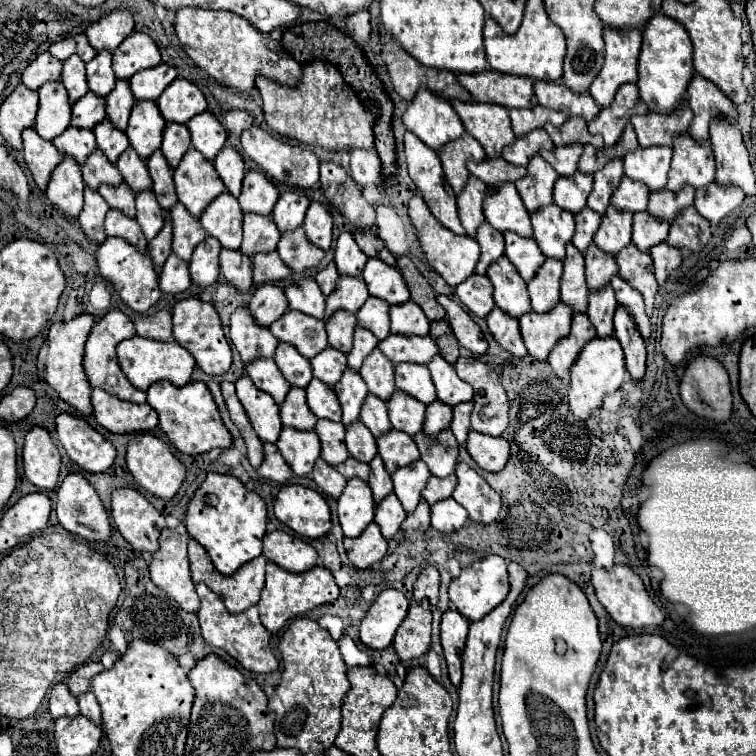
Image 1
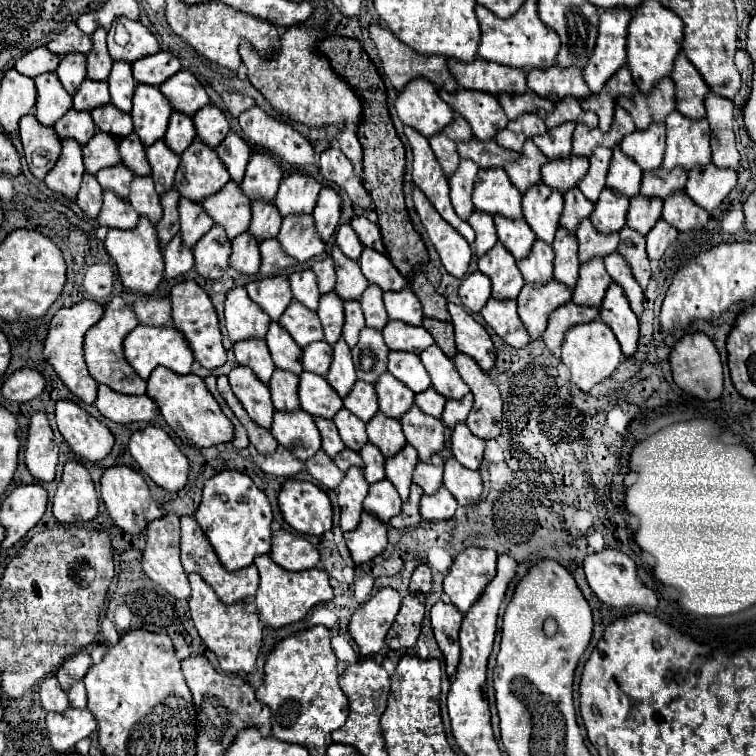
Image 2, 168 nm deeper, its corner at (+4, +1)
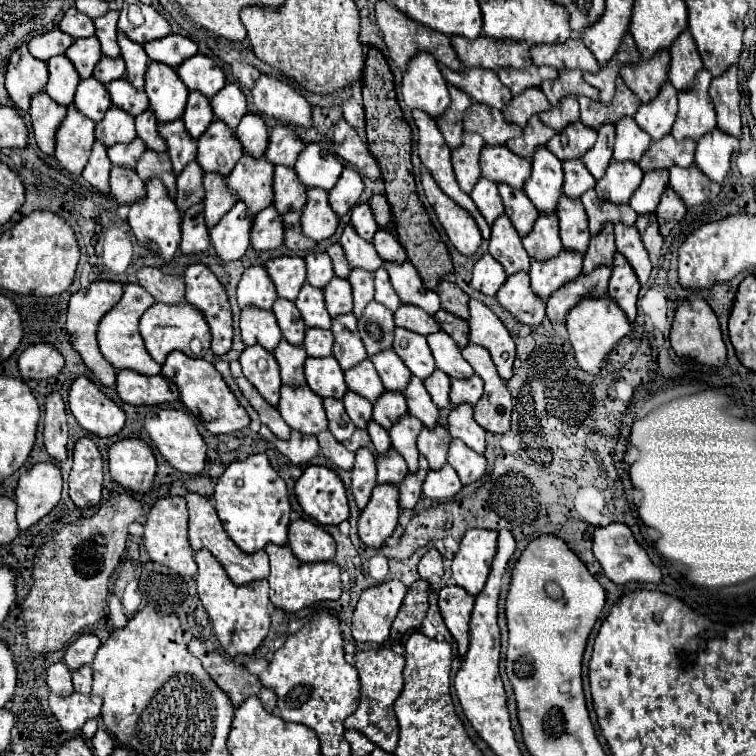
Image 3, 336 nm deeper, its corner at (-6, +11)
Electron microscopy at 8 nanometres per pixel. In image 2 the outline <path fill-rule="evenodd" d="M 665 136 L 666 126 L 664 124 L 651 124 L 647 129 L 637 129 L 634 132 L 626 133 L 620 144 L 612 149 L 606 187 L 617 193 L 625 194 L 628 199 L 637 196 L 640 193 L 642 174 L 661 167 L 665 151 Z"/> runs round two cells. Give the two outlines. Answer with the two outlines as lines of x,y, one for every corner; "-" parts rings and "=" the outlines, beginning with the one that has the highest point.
651,124
647,129
634,130
626,133
619,146
627,157
632,158
637,166
647,173
659,169
663,162
665,151
666,126
=
621,146
612,149
612,158
606,176
606,187
625,194
628,199
640,193
643,170
632,158
627,157

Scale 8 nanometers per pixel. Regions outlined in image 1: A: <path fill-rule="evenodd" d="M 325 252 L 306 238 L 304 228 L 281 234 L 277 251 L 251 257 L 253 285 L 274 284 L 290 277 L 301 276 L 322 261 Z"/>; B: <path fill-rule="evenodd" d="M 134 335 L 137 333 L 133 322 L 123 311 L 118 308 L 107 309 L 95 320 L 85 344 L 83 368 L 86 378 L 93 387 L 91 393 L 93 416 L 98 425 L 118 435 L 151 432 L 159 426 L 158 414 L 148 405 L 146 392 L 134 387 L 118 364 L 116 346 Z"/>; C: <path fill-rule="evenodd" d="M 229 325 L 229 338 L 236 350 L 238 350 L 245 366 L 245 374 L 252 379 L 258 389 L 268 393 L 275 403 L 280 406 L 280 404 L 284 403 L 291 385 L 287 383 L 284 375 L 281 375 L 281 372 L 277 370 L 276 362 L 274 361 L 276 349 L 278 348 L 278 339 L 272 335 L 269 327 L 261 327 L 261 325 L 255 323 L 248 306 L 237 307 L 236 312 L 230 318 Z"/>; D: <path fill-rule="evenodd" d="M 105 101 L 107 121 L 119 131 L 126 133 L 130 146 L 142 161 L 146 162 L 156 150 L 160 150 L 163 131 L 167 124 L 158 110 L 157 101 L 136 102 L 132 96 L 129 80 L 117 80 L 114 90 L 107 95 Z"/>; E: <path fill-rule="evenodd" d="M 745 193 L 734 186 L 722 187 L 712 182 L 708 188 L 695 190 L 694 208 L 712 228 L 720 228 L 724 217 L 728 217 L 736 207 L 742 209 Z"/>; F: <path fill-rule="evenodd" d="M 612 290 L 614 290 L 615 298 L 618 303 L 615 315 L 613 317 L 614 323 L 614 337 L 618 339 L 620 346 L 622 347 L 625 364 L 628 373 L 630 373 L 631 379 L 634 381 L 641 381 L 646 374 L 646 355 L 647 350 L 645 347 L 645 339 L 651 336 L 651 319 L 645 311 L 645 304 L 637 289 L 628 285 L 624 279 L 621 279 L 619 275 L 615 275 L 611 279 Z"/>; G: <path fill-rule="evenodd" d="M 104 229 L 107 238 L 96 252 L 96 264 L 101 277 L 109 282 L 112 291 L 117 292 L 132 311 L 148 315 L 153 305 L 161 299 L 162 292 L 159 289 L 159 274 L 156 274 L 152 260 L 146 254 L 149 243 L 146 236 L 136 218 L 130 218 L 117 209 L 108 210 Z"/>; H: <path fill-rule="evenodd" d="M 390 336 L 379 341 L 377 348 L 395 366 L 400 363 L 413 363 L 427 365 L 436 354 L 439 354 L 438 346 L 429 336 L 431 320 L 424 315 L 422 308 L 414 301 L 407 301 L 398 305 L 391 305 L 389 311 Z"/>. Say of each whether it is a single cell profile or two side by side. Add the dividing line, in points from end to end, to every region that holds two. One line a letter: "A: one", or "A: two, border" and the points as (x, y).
A: two, border (277, 251), (276, 253), (280, 259), (295, 275)
B: two, border (93, 388), (100, 388), (113, 396), (130, 402), (146, 402)
C: two, border (273, 359), (256, 358), (245, 366)
D: two, border (137, 102), (131, 108), (125, 132)
E: one
F: two, border (618, 306), (620, 305), (625, 309), (636, 325), (639, 334), (644, 339)
G: two, border (107, 237), (119, 236), (142, 253), (145, 253)
H: two, border (391, 335), (410, 336), (428, 336)

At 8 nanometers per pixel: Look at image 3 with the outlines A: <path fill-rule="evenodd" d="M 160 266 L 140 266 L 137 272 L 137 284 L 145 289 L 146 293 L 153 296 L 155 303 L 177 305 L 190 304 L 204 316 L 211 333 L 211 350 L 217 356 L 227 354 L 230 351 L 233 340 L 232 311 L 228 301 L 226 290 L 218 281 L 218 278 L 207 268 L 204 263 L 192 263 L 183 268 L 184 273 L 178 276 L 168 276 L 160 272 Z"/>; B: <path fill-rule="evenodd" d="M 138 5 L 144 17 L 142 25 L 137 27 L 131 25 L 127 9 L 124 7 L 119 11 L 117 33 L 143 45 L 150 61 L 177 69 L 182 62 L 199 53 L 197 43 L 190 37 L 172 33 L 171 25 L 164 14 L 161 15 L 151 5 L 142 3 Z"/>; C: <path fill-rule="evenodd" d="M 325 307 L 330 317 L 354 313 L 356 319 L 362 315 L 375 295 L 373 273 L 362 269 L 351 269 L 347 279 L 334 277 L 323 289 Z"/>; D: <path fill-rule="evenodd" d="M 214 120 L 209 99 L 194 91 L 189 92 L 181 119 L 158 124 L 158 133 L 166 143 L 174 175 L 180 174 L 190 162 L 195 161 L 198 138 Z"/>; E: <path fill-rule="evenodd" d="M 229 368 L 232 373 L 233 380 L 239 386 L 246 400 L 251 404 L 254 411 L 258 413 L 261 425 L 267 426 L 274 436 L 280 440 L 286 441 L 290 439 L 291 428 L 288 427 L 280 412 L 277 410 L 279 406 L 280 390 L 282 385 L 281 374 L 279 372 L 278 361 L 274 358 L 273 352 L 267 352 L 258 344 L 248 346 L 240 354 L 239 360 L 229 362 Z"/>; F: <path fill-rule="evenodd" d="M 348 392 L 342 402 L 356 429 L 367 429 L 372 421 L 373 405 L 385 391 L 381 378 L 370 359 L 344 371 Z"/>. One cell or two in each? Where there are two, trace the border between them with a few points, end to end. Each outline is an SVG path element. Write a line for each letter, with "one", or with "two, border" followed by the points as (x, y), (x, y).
A: two, border (181, 274), (184, 283), (185, 302)
B: two, border (171, 33), (156, 39), (142, 44)
C: two, border (347, 278), (351, 287), (352, 312)
D: two, border (181, 118), (186, 132), (197, 140)
E: two, border (239, 360), (238, 363), (245, 379), (267, 403), (276, 408)
F: two, border (349, 388), (351, 391), (355, 391), (365, 397), (372, 405)

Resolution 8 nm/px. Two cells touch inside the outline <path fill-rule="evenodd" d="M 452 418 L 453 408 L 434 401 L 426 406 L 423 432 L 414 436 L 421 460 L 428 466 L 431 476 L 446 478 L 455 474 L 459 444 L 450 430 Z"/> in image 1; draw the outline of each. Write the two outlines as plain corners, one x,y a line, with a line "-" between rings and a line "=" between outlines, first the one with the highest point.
434,401
426,406
426,416
423,427
424,435
435,438
441,431
450,428
453,418
453,408
441,401
=
450,428
441,431
435,437
427,437
424,432
414,436
414,441
420,450
421,460
426,463
431,476
446,478
455,474
457,465
459,444

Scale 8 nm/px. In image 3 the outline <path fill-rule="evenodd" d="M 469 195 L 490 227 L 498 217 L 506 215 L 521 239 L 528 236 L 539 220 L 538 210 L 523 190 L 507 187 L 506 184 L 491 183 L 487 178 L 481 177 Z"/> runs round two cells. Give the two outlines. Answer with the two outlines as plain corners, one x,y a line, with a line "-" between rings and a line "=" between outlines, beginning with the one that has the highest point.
479,178
469,195
490,227
498,217
505,215
504,203
497,184
491,183
487,178
=
497,184
497,188
504,203
505,215
510,218
520,238
525,238
539,220
538,210
523,190
507,187
506,184

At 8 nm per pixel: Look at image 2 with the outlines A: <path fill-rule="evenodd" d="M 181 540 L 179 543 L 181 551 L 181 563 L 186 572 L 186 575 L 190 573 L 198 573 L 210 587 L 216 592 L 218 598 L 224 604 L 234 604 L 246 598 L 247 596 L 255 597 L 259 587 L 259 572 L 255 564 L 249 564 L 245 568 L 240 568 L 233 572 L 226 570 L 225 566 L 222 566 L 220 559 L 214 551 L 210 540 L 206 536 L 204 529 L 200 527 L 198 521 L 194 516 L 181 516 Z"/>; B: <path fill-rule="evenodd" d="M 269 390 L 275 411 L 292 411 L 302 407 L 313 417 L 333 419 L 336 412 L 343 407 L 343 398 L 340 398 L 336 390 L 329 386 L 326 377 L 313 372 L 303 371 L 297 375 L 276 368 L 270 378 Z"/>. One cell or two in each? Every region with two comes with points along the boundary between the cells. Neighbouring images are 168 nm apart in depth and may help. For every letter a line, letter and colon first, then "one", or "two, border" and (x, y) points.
A: one
B: two, border (299, 375), (297, 395), (300, 407)

